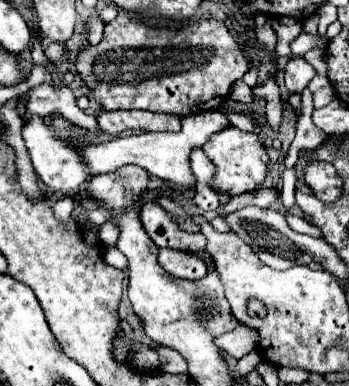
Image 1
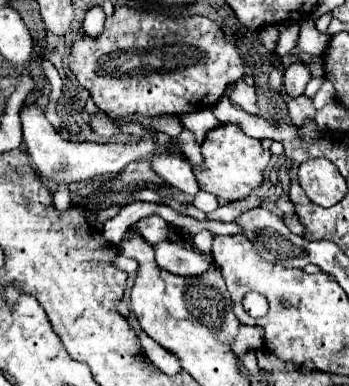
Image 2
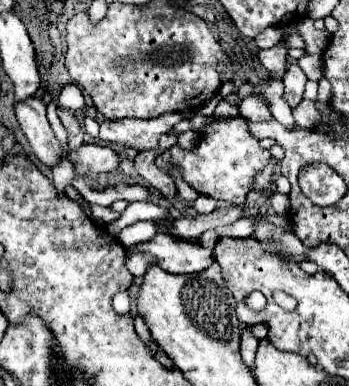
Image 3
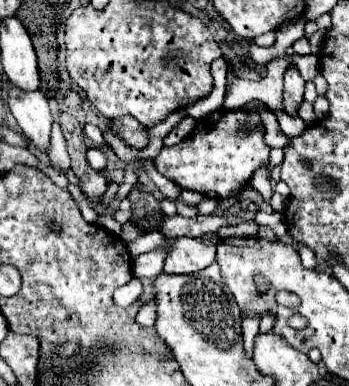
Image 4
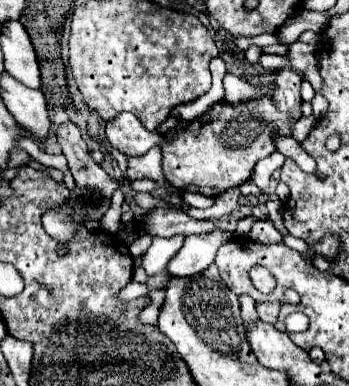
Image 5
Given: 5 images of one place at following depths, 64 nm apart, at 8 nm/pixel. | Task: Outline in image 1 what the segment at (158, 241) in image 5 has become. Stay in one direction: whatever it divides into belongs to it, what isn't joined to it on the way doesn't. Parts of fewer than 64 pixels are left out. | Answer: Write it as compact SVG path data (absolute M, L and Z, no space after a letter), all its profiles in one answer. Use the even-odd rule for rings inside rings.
M104 246L104 260L110 264L110 266L116 266L120 270L124 270L128 266L128 260L126 256L116 248L116 246Z

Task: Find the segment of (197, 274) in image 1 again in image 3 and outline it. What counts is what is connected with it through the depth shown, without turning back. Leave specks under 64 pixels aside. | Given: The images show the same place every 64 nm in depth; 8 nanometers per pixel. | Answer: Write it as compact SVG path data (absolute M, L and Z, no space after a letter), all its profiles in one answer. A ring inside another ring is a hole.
M168 234L156 236L152 242L138 244L136 250L148 252L158 258L158 266L172 274L194 274L206 270L214 262L214 254L208 248L190 242L172 240Z

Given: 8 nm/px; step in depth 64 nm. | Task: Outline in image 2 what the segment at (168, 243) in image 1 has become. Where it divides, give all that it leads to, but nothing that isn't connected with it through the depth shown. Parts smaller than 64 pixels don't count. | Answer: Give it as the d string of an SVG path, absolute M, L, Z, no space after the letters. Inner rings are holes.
M158 214L146 216L140 222L136 222L136 230L150 242L150 244L160 244L170 238L170 224L160 218ZM203 230L192 237L192 246L200 252L210 252L210 246L212 246L212 234L210 231Z

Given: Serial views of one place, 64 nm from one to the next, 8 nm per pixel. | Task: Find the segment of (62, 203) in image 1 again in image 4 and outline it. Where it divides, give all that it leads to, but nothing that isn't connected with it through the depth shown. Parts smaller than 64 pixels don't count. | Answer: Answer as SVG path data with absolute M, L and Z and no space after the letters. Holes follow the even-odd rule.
M54 122L52 124L52 138L50 138L50 166L56 168L58 172L66 174L70 170L70 156L68 156L68 150L66 150L66 140L64 140L64 134L60 130L60 124Z

